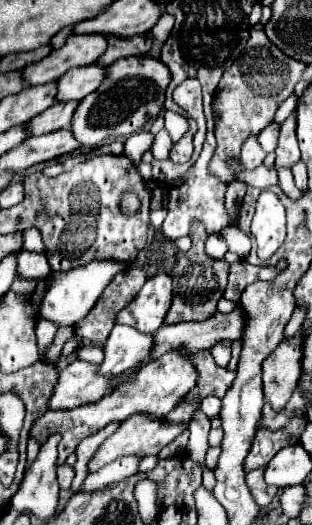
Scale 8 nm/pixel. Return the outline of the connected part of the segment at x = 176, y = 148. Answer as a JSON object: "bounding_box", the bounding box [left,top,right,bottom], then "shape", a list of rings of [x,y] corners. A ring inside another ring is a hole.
{"bounding_box":[169,117,195,163],"shape":[[[187,117],[187,121],[189,121],[189,131],[187,131],[187,135],[185,135],[183,139],[179,139],[179,141],[173,145],[171,153],[169,153],[169,157],[171,157],[175,163],[187,163],[187,161],[191,159],[191,155],[193,155],[193,135],[195,135],[195,121],[193,121],[191,117]]]}

